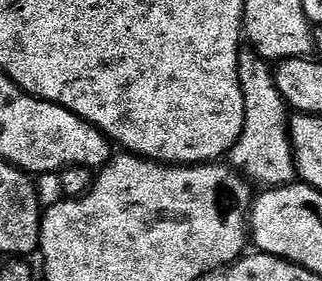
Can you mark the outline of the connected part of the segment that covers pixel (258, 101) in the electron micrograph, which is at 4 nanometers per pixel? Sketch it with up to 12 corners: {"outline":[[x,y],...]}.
{"outline":[[240,51],[244,129],[229,152],[265,187],[296,178],[289,108],[270,62]]}

